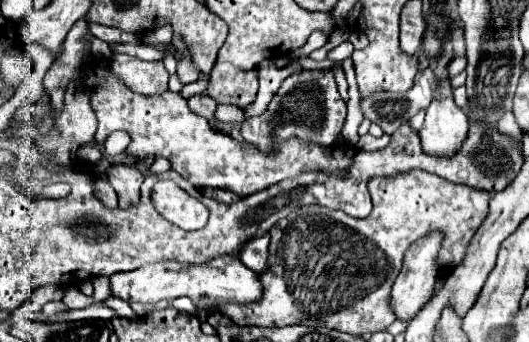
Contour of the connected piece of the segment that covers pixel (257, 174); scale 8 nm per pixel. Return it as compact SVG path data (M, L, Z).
M94 60L94 72L96 74L96 88L90 88L90 106L96 112L98 118L98 130L94 134L94 144L102 144L106 136L114 130L124 130L130 134L130 144L126 148L128 156L134 156L136 160L146 158L158 158L164 156L170 160L172 170L176 170L182 178L186 178L196 188L224 188L240 196L254 194L258 190L264 190L280 180L294 178L296 174L304 170L328 170L342 174L352 156L354 148L348 144L342 146L328 146L320 148L308 142L296 142L296 138L290 138L282 142L278 156L262 154L252 144L242 146L236 140L232 140L228 134L214 130L206 118L192 112L186 104L186 100L178 92L164 92L164 94L152 94L144 96L138 92L132 92L114 72L110 66L106 66L106 60Z

